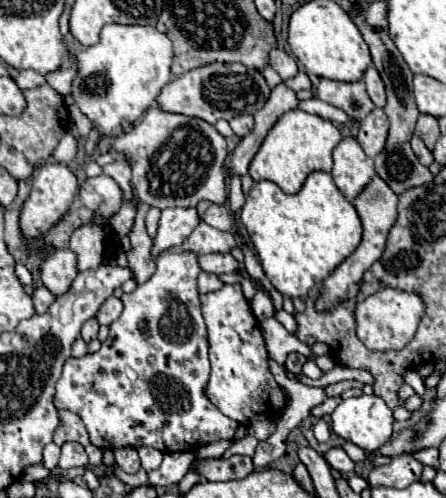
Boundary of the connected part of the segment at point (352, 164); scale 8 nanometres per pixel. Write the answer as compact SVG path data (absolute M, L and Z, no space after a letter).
M342 138L340 144L334 148L332 156L334 166L330 174L340 192L352 202L376 174L374 160L366 156L356 138Z

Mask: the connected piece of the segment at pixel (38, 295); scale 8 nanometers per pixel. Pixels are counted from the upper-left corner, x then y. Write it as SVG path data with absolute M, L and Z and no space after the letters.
M40 286L40 288L36 288L36 292L34 292L32 300L34 300L36 314L44 314L44 312L48 310L48 306L56 300L56 296L54 296L46 286Z

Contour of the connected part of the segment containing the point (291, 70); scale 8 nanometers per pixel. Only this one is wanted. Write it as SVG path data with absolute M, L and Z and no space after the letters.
M274 48L270 52L270 64L282 76L282 80L288 80L288 78L292 78L298 72L296 60L282 48Z

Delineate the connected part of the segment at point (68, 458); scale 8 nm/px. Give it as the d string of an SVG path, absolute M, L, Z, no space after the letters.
M66 442L62 446L62 454L58 462L60 468L74 468L74 466L86 466L86 464L88 464L88 456L78 442Z

